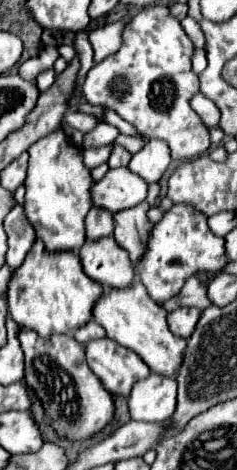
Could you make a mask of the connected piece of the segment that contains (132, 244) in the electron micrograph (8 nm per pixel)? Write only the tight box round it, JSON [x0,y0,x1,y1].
[115,201,153,271]

